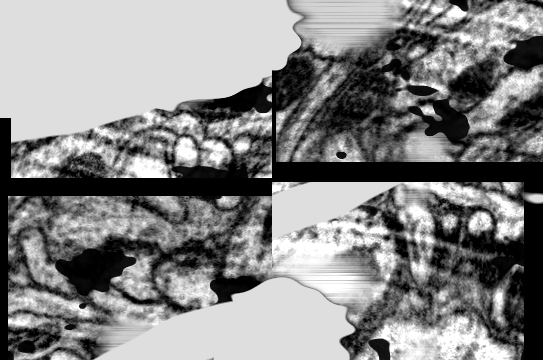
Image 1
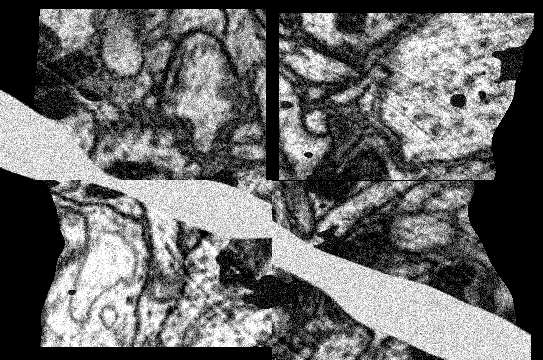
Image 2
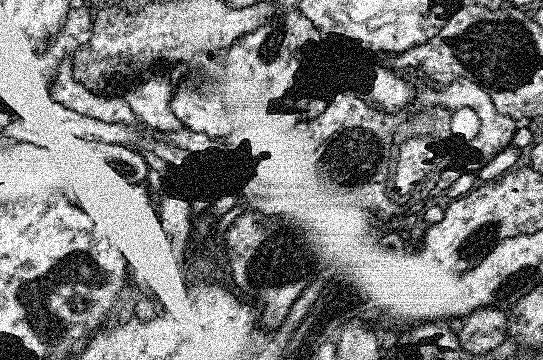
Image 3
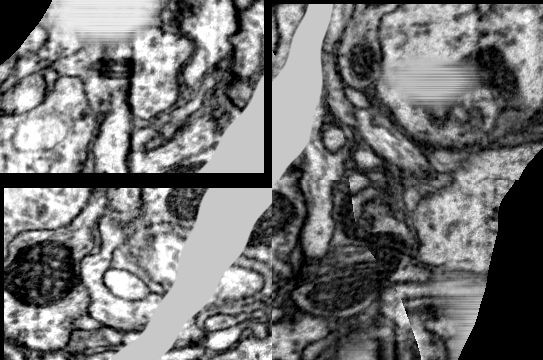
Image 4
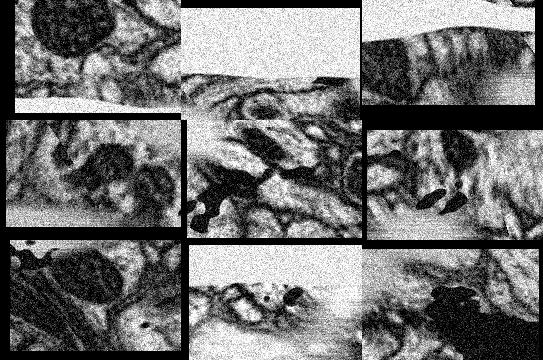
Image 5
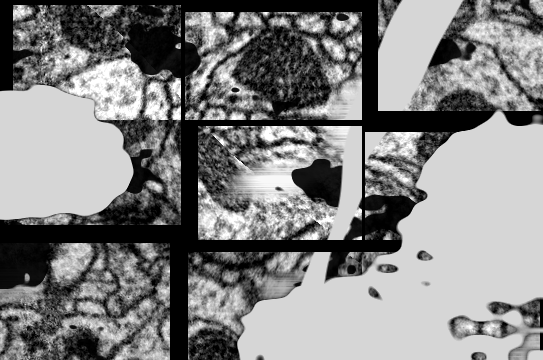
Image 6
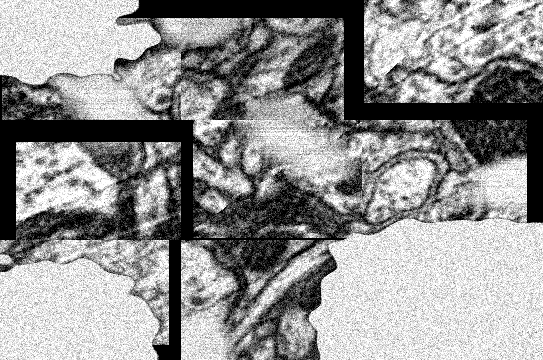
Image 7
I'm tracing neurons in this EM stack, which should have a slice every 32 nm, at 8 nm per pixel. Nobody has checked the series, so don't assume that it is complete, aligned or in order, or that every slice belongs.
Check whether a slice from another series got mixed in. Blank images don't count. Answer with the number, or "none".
6

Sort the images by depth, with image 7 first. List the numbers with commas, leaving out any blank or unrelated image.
7, 2, 1, 4, 3, 5

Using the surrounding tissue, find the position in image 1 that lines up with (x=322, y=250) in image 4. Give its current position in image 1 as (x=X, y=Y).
(x=341, y=56)

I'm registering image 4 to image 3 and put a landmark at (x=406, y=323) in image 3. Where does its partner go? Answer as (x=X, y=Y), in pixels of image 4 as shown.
(x=364, y=342)

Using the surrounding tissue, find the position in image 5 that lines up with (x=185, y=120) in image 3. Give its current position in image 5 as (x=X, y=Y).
(x=387, y=354)

